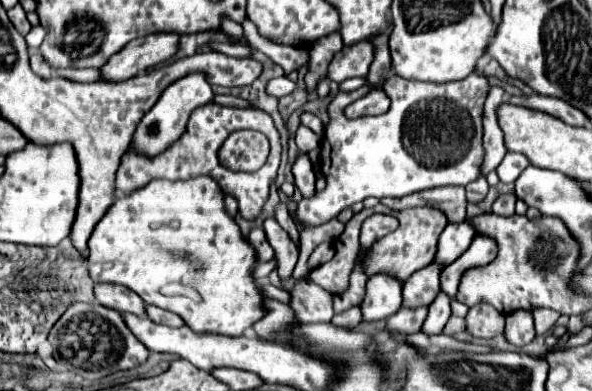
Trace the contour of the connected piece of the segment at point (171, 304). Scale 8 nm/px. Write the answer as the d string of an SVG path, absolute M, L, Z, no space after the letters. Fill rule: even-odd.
M200 175L186 181L156 179L130 195L116 199L96 225L88 241L88 249L88 271L94 283L124 285L138 293L148 305L180 315L192 331L238 337L266 315L266 307L262 305L264 295L252 277L256 251L240 233L236 221L228 215L224 207L224 193L212 177Z

